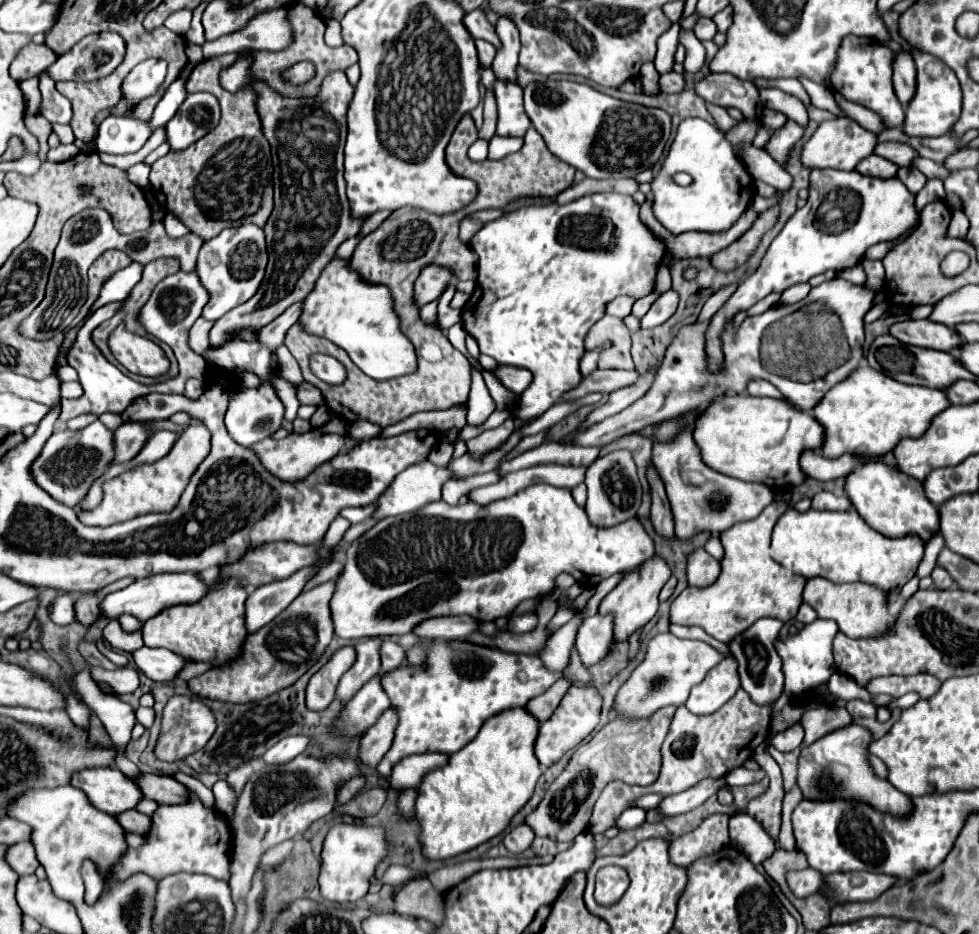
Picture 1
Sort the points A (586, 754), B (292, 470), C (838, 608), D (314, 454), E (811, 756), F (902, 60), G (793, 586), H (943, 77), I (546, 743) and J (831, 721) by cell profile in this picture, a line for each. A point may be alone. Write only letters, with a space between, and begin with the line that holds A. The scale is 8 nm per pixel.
A
B D
C
E
F
G
H
I
J

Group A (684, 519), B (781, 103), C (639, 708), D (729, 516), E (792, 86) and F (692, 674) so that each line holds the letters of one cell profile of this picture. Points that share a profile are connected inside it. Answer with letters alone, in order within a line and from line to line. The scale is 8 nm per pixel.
A D
B
C F
E

